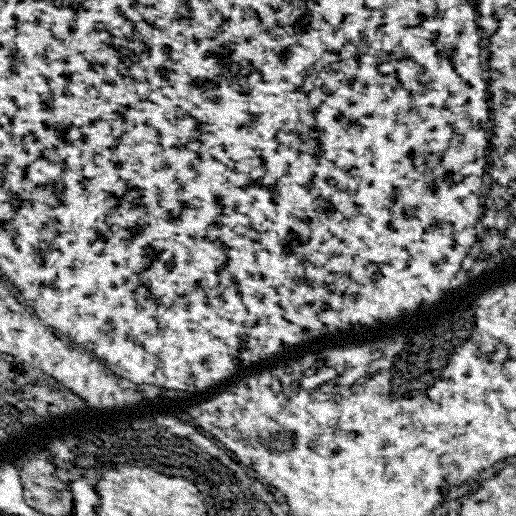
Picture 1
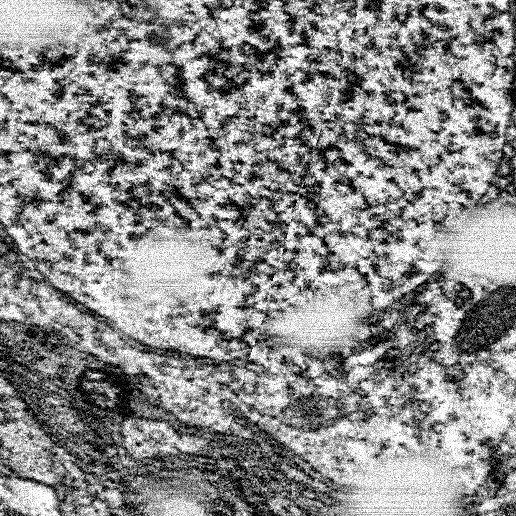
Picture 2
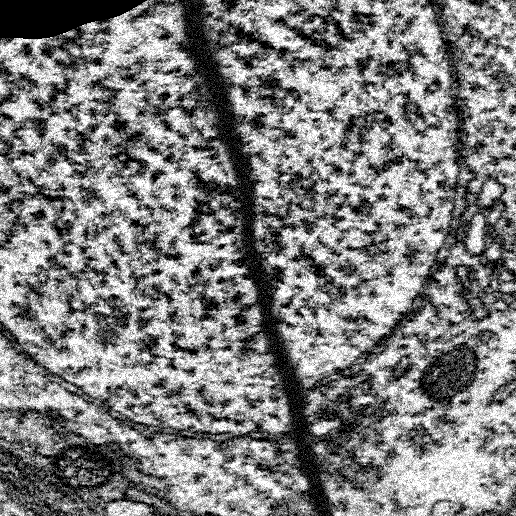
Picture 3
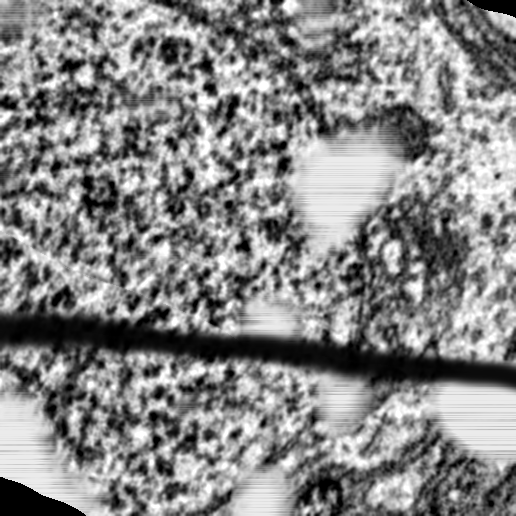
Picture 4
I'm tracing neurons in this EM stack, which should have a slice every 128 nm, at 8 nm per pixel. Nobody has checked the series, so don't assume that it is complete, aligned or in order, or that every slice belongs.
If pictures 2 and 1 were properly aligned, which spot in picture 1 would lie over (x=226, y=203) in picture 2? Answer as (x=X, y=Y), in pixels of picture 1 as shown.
(x=204, y=234)

